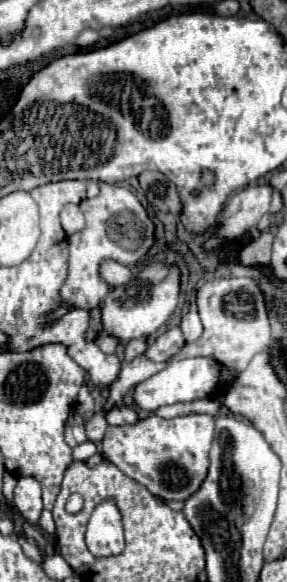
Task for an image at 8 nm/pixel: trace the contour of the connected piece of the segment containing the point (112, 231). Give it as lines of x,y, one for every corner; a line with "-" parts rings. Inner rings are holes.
101,183
99,187
101,187
101,191
99,191
97,197
85,199
79,205
81,211
85,213
87,225
77,237
69,237
69,275
67,275
67,281
65,281
63,289
61,289
61,297
63,297
63,301
67,305
77,305
77,307
83,307
87,311
97,309
99,303
105,299
105,295
111,289
101,277
101,261
113,259
113,261
117,261
121,265
137,265
155,243
155,225
149,219
149,215
143,209
143,205
139,203
139,199
129,189
119,187
119,185

